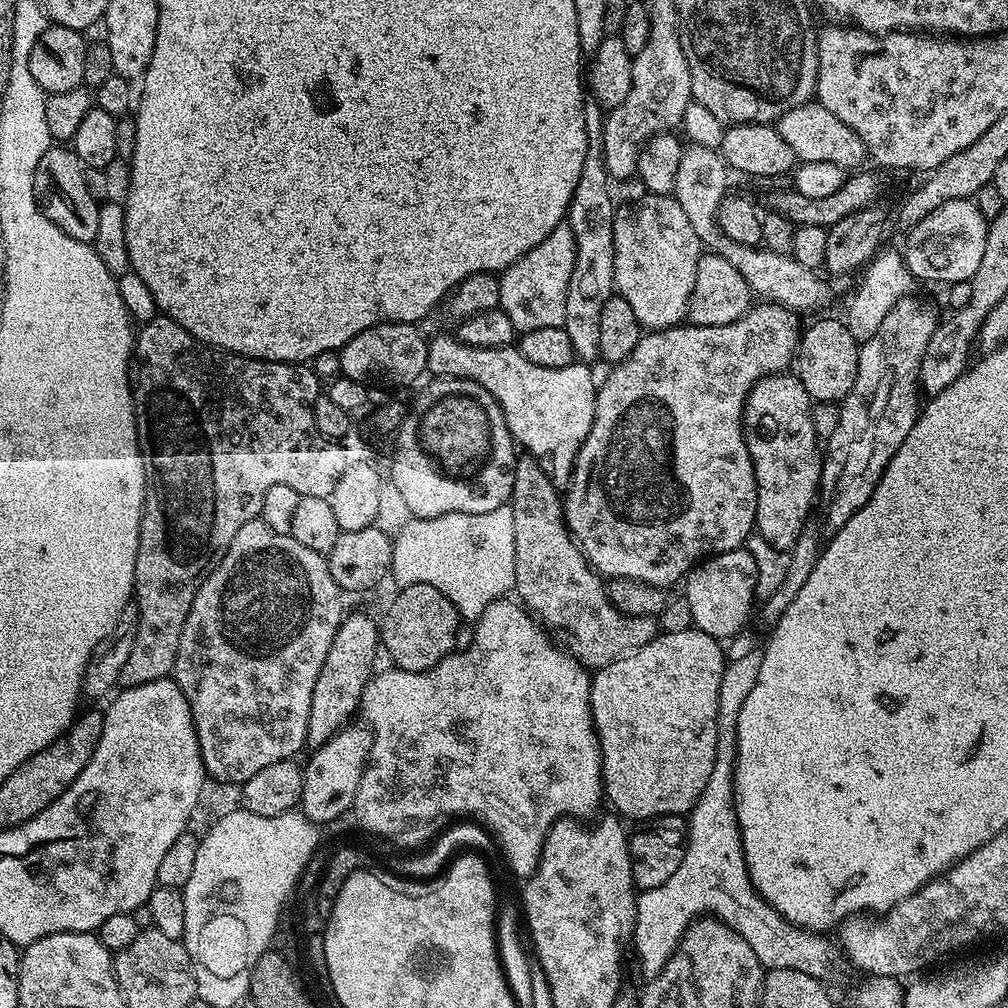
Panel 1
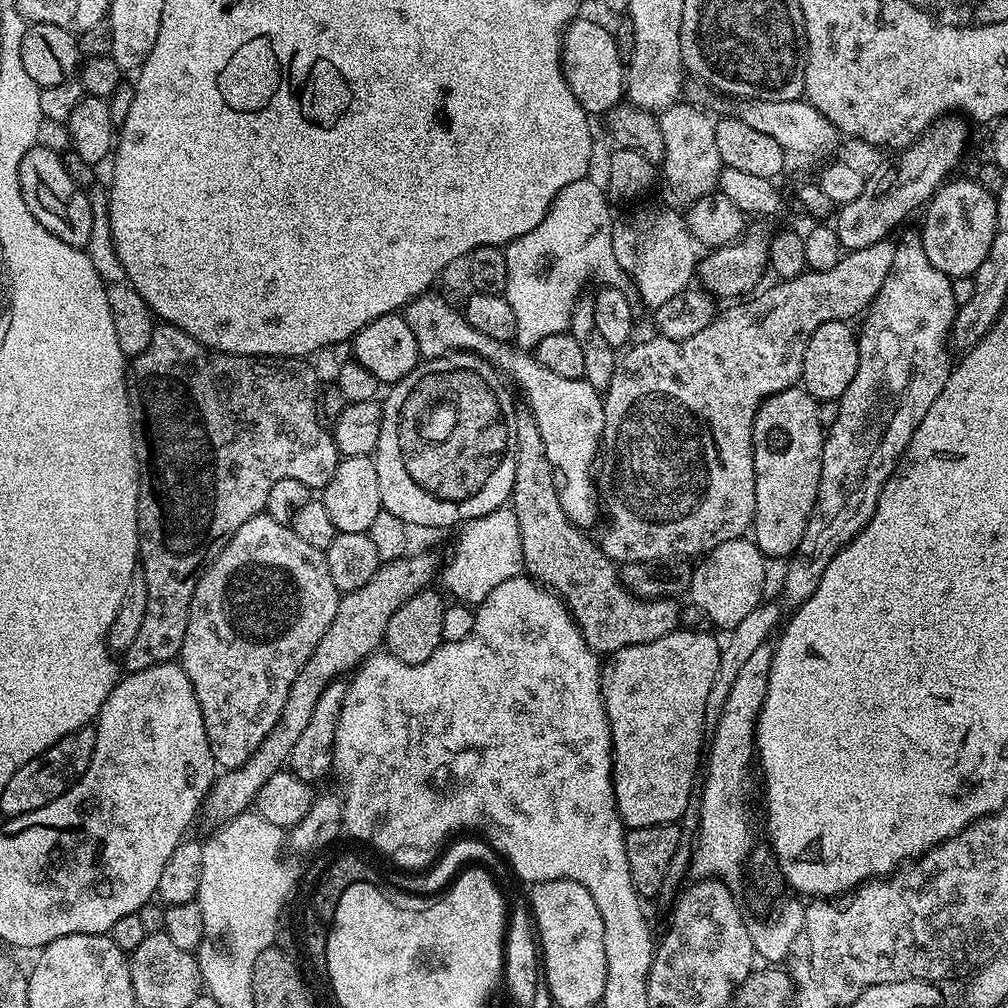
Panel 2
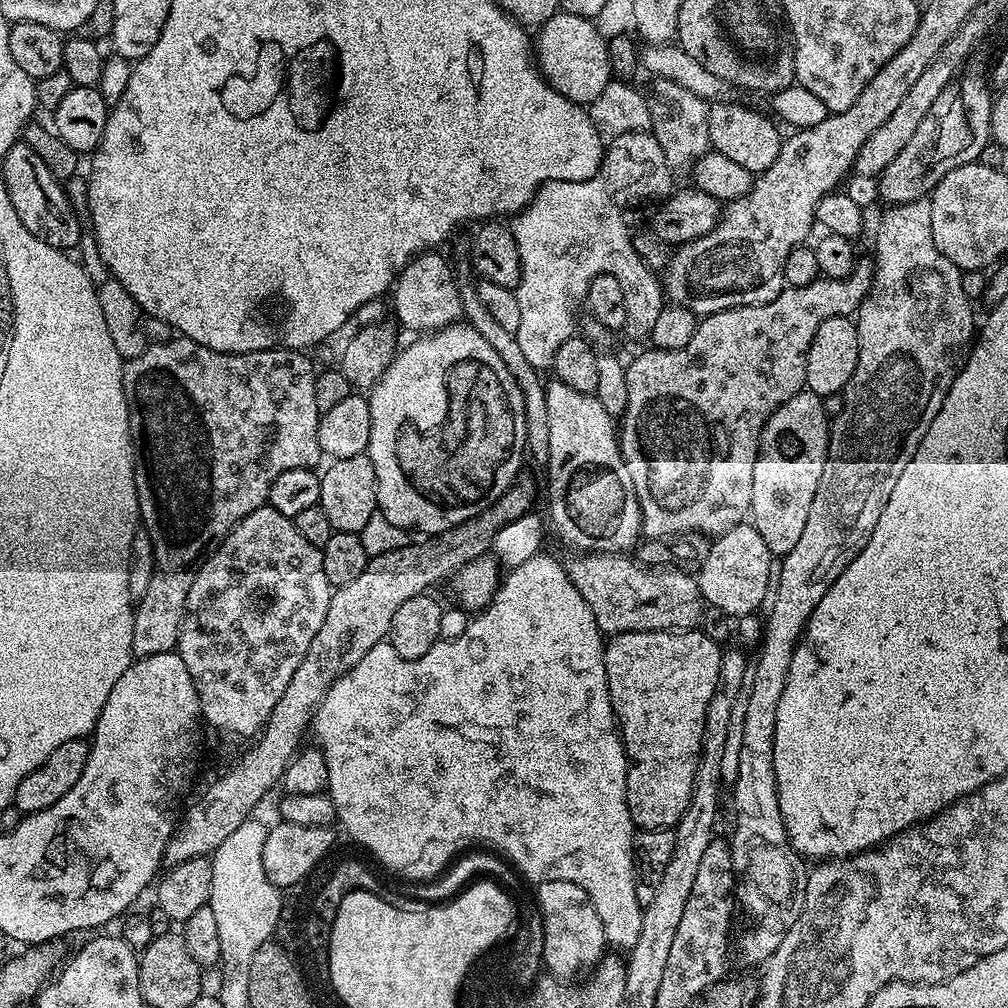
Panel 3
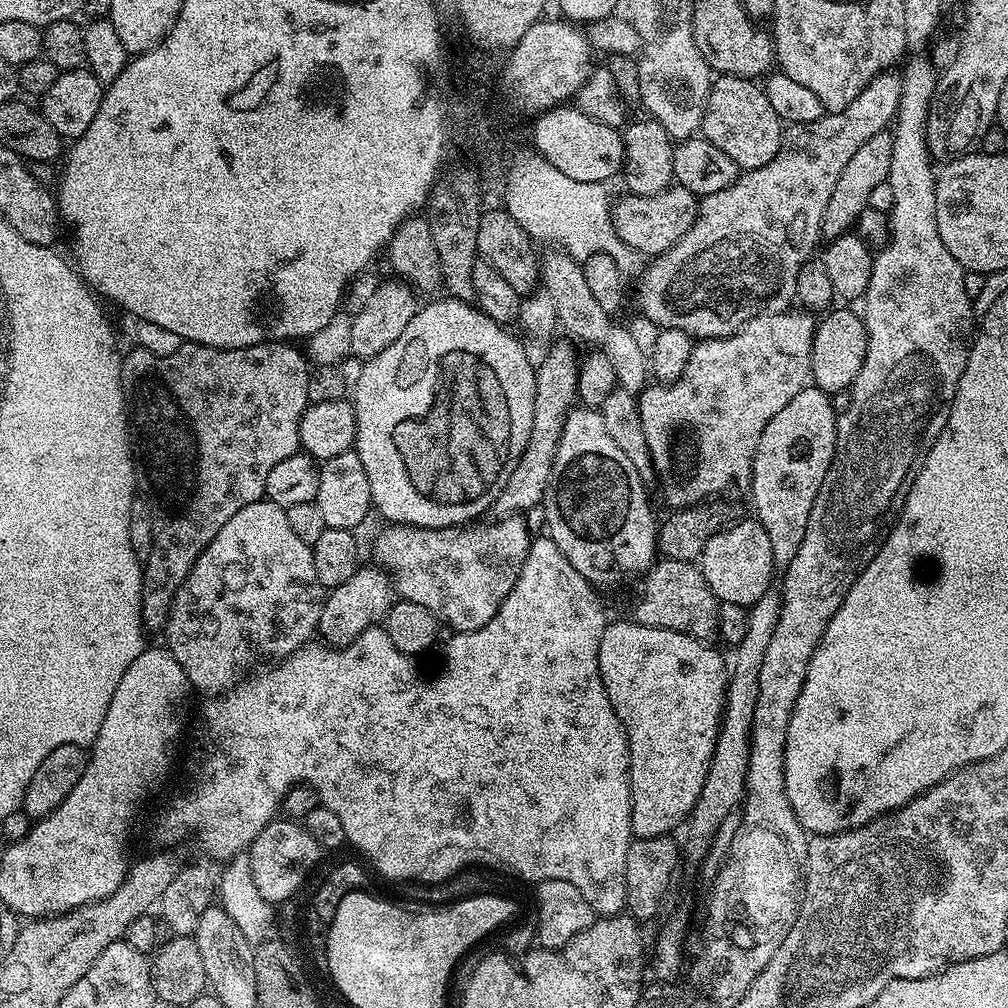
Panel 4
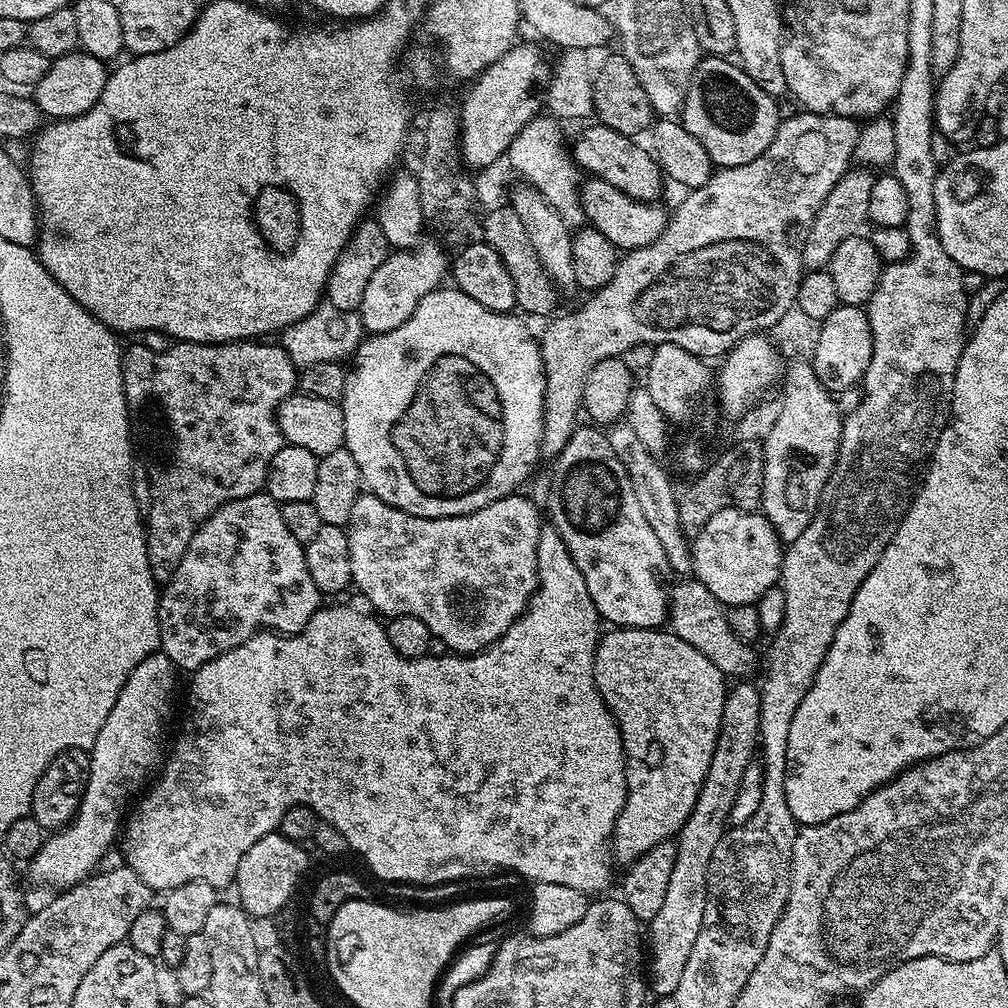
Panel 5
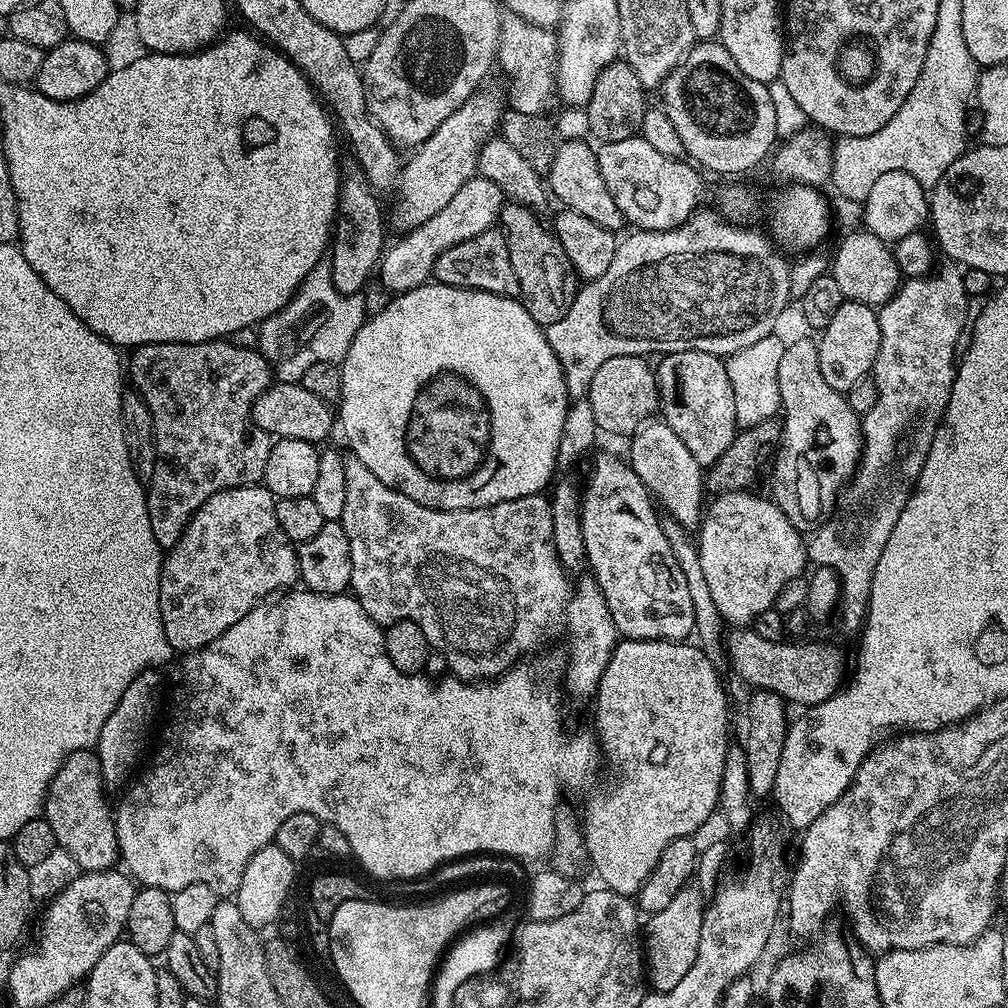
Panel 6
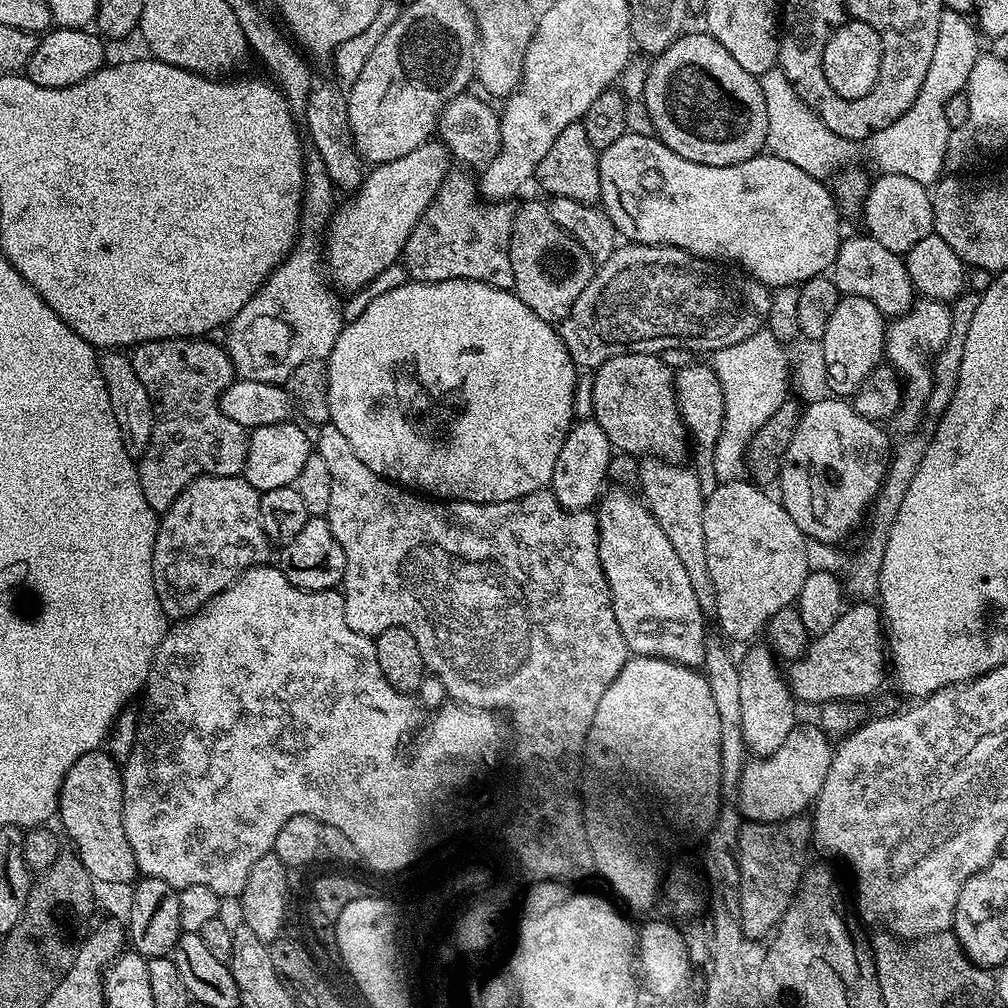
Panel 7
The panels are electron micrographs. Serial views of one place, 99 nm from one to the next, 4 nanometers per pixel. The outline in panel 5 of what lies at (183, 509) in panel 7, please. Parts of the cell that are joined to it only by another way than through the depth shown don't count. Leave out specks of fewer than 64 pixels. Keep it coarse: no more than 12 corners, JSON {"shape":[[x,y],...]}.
{"shape":[[261,490],[223,504],[158,596],[191,674],[322,606]]}

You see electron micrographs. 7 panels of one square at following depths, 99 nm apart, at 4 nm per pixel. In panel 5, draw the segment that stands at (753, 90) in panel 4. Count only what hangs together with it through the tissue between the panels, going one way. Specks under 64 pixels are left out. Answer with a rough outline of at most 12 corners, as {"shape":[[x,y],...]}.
{"shape":[[705,55],[678,119],[716,168],[754,162],[782,119],[739,63]]}

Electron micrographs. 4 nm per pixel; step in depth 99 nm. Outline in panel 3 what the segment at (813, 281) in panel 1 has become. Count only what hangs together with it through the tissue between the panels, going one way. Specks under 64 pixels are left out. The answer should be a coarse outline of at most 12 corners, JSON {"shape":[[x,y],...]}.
{"shape":[[667,78],[647,93],[666,162],[687,173],[710,150],[709,101]]}

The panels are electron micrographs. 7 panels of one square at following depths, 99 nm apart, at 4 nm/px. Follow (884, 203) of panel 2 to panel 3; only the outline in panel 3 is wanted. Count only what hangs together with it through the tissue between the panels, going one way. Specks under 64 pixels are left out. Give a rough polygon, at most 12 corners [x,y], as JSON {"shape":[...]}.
{"shape":[[957,75],[878,177],[889,205],[977,163],[993,93]]}

